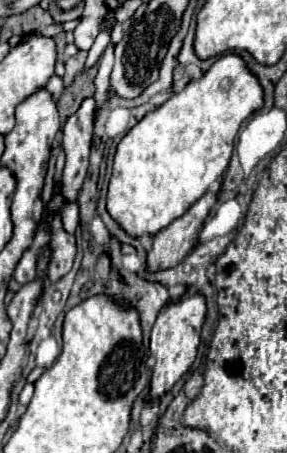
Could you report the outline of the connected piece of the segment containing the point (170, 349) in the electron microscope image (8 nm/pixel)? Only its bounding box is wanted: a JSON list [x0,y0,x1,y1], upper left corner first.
[145,292,207,402]

